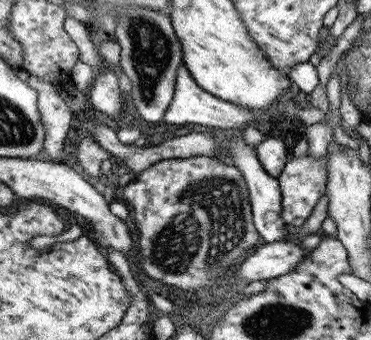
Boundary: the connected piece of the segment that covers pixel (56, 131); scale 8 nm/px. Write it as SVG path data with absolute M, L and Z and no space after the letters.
M37 82L36 103L39 120L45 129L43 152L55 162L61 163L64 158L63 145L70 128L72 112L55 91L55 87L48 82Z

